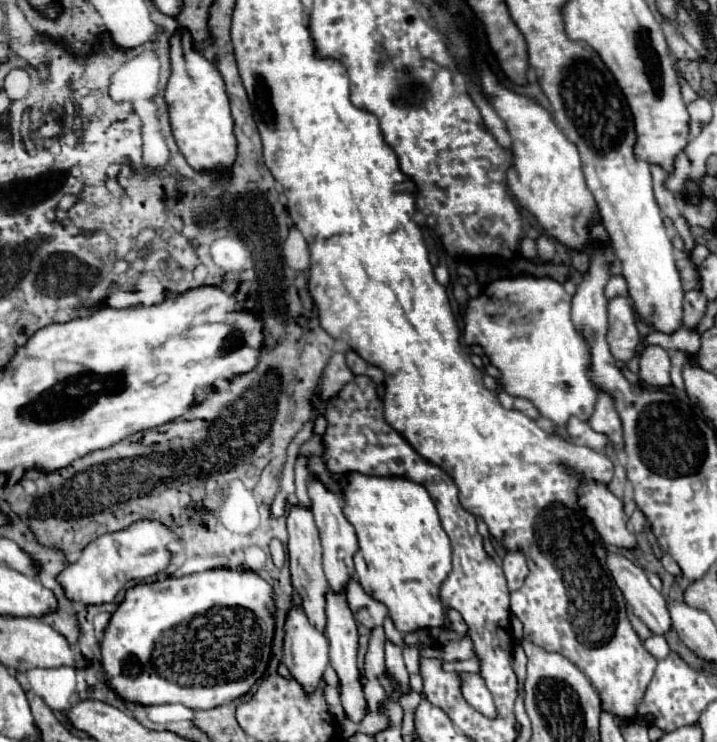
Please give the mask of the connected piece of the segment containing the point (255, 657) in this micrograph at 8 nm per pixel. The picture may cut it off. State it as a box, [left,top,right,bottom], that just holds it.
[100,568,274,710]

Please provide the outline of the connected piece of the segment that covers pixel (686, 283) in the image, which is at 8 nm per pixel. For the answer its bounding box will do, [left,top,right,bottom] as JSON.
[676,258,698,292]

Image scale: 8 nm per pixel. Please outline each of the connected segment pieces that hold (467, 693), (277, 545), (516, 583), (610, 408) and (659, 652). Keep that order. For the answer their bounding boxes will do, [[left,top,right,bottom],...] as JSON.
[[462,674,496,716],[269,539,286,568],[502,550,528,590],[588,390,622,448],[644,634,670,660]]

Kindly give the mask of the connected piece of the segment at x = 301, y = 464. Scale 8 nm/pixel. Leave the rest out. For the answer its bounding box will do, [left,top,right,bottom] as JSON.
[296,456,308,504]

